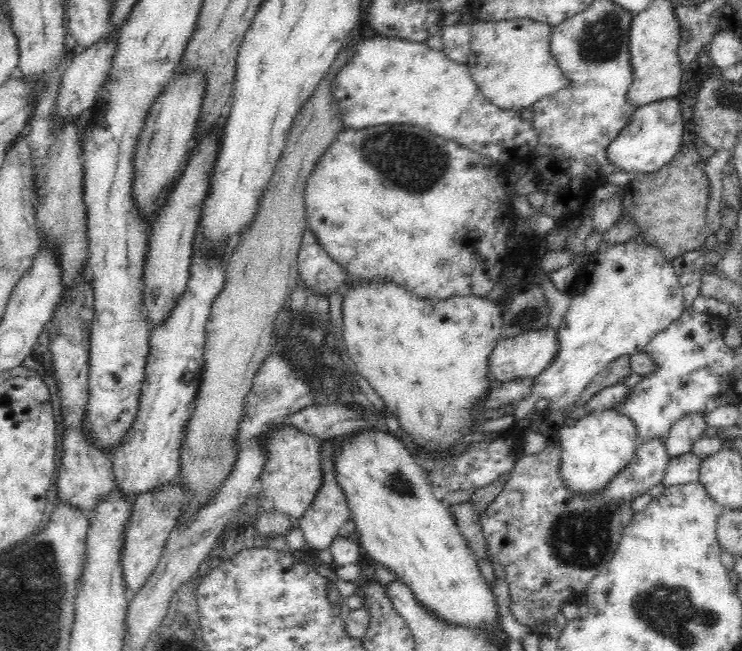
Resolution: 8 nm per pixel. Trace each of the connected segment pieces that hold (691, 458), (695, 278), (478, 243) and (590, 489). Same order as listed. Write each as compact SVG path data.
M684 453L670 459L666 465L662 485L665 488L699 482L701 458L696 454Z
M688 251L671 261L682 289L685 308L692 307L692 301L698 296L698 290L700 290L702 271L694 266L695 260L696 254Z
M382 124L382 126L372 126L372 128L360 130L344 128L334 136L334 142L318 158L306 180L304 207L307 228L315 234L319 240L318 243L322 245L330 258L340 265L351 278L357 278L357 280L382 278L384 281L396 282L420 298L444 300L450 296L486 297L492 287L498 283L501 272L507 264L507 240L511 237L511 228L515 226L515 218L518 216L513 212L512 207L507 205L504 187L498 181L498 174L503 172L504 167L503 163L490 160L487 156L464 148L461 144L454 144L450 140L434 136L416 126Z
M611 408L587 414L571 425L563 424L558 438L561 480L576 497L591 497L608 488L618 472L634 458L638 445L634 423Z

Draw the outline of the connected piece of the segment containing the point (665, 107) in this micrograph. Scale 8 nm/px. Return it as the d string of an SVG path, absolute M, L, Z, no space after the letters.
M669 98L638 107L630 122L610 140L606 147L606 159L616 171L627 174L653 173L660 170L674 158L674 155L684 145L688 130L684 130L682 112L678 109L680 100Z

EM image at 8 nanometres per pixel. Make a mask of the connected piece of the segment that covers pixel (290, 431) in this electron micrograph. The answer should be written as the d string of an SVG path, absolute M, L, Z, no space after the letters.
M268 424L263 428L258 437L260 445L266 449L266 462L258 474L256 491L262 498L274 502L274 510L292 518L302 518L323 482L322 455L318 447L320 439L289 424Z

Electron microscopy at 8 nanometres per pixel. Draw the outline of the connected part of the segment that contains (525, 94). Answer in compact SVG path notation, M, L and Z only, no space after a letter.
M532 19L499 20L471 24L470 76L490 103L505 111L528 108L568 84L550 50L552 26Z

